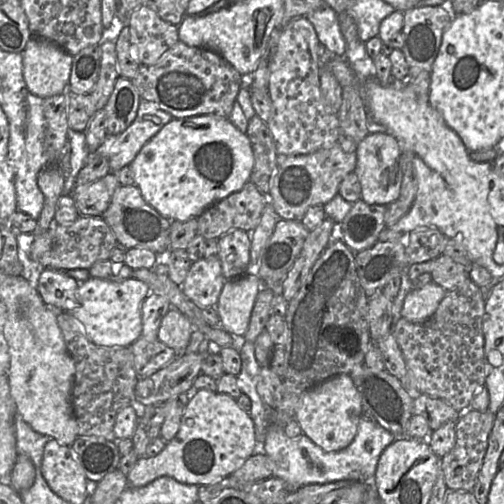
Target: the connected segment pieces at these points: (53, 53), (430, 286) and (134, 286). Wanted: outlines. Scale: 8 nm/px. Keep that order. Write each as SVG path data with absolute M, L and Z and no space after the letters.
M32 36L23 56L23 78L30 93L46 99L69 88L73 56L53 42Z
M430 282L422 288L413 288L404 300L402 317L413 323L421 323L437 310L447 291Z
M89 277L78 284L76 295L79 306L67 313L78 321L86 336L95 345L127 348L142 335L141 307L149 293L148 285L134 278L113 282Z

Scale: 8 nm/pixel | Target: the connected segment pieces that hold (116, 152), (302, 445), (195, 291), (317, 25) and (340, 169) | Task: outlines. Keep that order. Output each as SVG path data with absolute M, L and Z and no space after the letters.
M141 99L133 123L121 134L108 135L92 154L109 162L110 173L115 173L134 160L142 147L173 119L151 101Z
M268 406L268 412L269 426L264 442L264 453L275 463L273 476L282 479L293 490L309 484L326 484L339 480L358 481L372 484L374 487L376 467L381 453L396 438L377 422L361 417L353 441L342 450L326 452L303 433L294 438L287 437L284 431L285 425L273 421L271 406Z
M218 256L203 257L192 263L181 289L198 308L204 309L217 304L226 281Z
M325 6L305 17L314 26L320 44L332 54L344 57L348 46L340 30L338 14L330 6Z
M340 137L332 147L306 155L278 155L276 170L271 179L268 201L280 219L301 221L306 211L315 205L325 205L338 193L341 181L354 172L357 162L355 145L346 137Z

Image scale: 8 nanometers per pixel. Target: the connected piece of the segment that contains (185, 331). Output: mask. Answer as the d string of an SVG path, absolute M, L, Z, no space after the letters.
M170 308L161 320L157 337L177 355L184 354L193 330L189 319L183 313L176 308Z

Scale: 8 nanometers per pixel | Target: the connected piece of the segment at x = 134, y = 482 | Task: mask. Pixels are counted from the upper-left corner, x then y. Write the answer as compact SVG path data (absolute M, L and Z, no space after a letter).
M198 389L186 406L180 429L154 457L142 457L128 474L128 487L145 486L162 476L184 484L206 485L220 482L258 452L255 425L250 414L226 393Z

